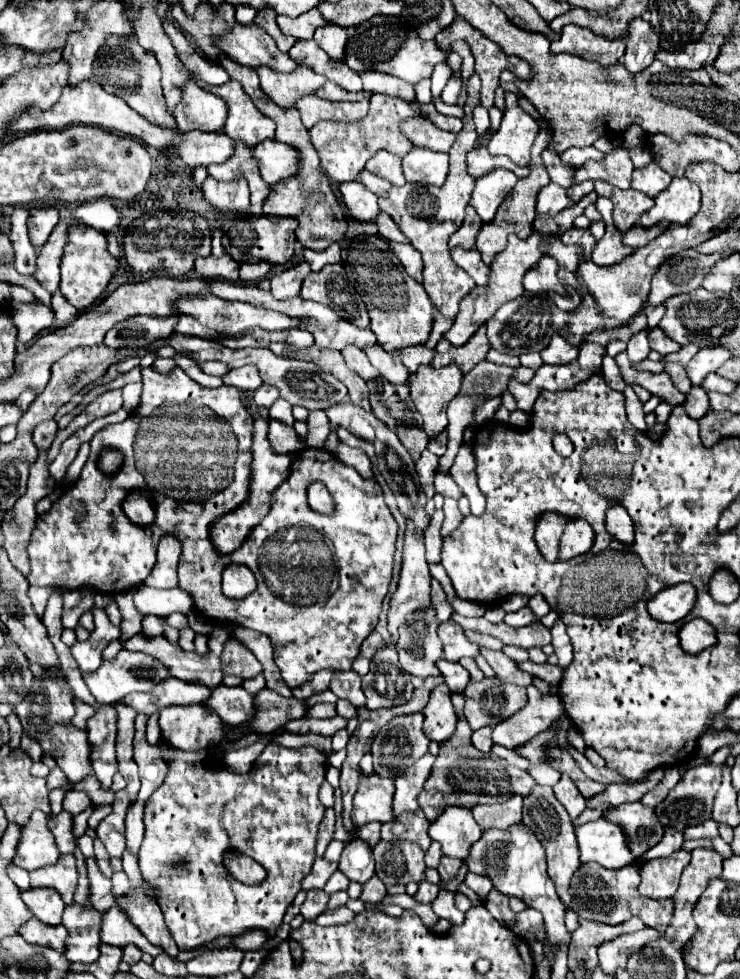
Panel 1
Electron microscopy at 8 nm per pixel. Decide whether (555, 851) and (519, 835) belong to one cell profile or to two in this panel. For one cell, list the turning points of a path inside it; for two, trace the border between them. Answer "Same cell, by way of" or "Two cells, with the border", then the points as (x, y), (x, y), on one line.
Two cells, with the border (522, 823), (524, 823), (528, 828), (530, 828), (532, 832), (534, 832), (536, 838), (538, 838), (539, 840), (539, 843), (542, 844), (545, 850)

